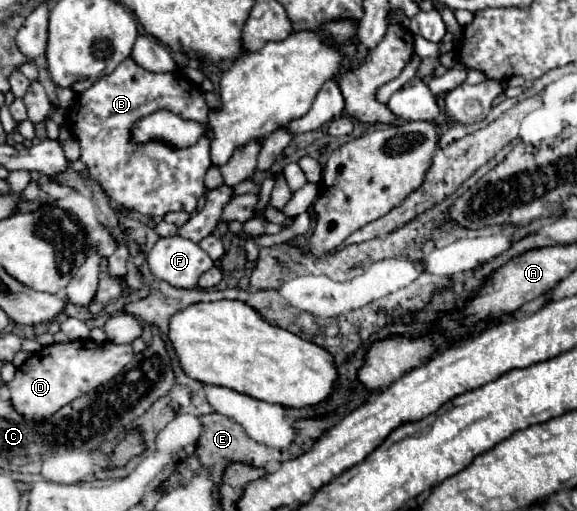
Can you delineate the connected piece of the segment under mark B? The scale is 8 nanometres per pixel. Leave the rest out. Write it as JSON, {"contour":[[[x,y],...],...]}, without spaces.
{"contour":[[[134,59],[122,61],[114,73],[108,77],[98,79],[92,87],[80,93],[74,101],[74,107],[68,113],[70,133],[80,143],[80,161],[86,163],[88,173],[102,185],[106,195],[110,197],[114,207],[126,207],[138,211],[142,215],[166,215],[170,211],[188,211],[192,213],[198,205],[198,199],[204,195],[204,175],[210,169],[210,143],[214,139],[212,131],[208,129],[194,145],[190,147],[172,147],[164,141],[146,141],[134,143],[132,141],[132,127],[146,115],[154,111],[172,111],[182,119],[192,119],[198,123],[208,123],[208,105],[204,101],[204,93],[192,81],[188,81],[182,73],[152,73],[144,67],[136,65]]]}

